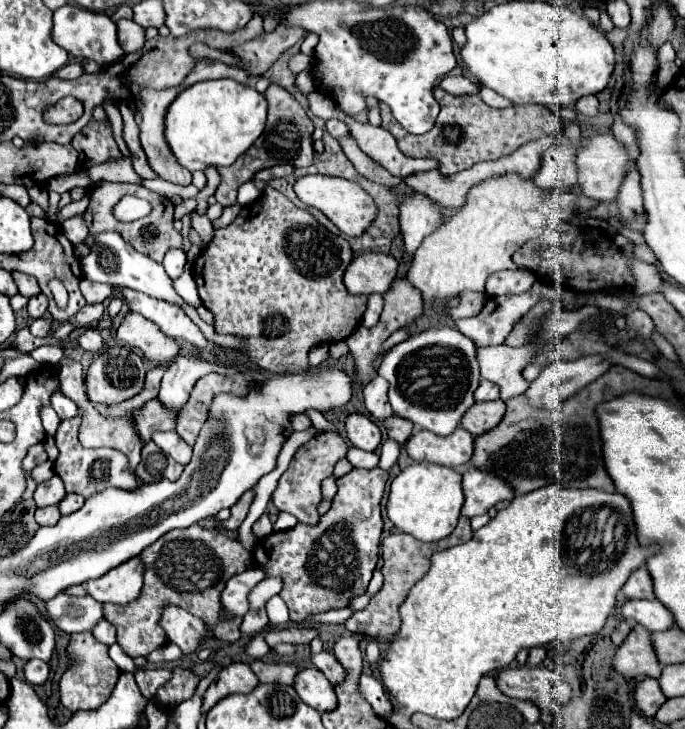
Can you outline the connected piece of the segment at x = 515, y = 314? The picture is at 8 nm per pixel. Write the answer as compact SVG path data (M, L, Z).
M536 280L534 286L528 292L522 294L510 294L510 296L490 296L482 308L482 312L478 316L472 318L464 318L464 320L456 320L456 328L466 334L468 338L474 340L474 344L480 346L492 346L492 344L502 344L504 338L510 334L510 328L524 316L530 312L530 308L534 308L540 300L560 300L566 306L574 306L576 302L576 294L572 290L556 290L550 282L544 280Z

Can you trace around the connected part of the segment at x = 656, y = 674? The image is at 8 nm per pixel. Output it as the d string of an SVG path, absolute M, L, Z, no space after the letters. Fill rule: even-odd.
M634 626L630 636L616 650L612 668L622 678L660 678L660 666L650 642L650 632L644 626Z

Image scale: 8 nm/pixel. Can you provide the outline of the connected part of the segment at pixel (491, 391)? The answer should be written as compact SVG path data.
M482 380L480 386L476 388L476 394L474 394L476 400L496 400L498 398L498 386L488 382L488 380Z

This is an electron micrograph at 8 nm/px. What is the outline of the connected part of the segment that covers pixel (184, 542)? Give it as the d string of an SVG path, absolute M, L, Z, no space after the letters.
M198 524L188 528L172 530L160 536L148 550L144 550L144 588L136 602L128 606L110 606L104 604L104 616L118 630L118 644L122 650L132 656L148 656L156 648L164 646L166 634L158 626L160 612L164 604L178 604L190 614L202 618L208 626L212 626L214 636L234 642L240 638L240 622L242 618L224 618L220 614L220 590L224 590L228 578L246 570L246 562L250 552L232 536L226 536L216 530L204 530Z

